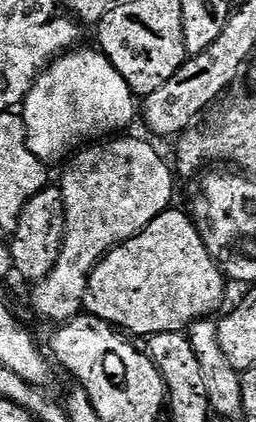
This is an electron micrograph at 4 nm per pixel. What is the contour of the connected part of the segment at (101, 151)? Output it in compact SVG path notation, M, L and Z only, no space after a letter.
M119 136L74 153L64 165L59 189L64 198L64 246L55 268L33 287L34 310L53 324L67 322L84 307L89 277L114 246L145 230L151 220L170 209L175 190L174 171L156 148L139 138Z

